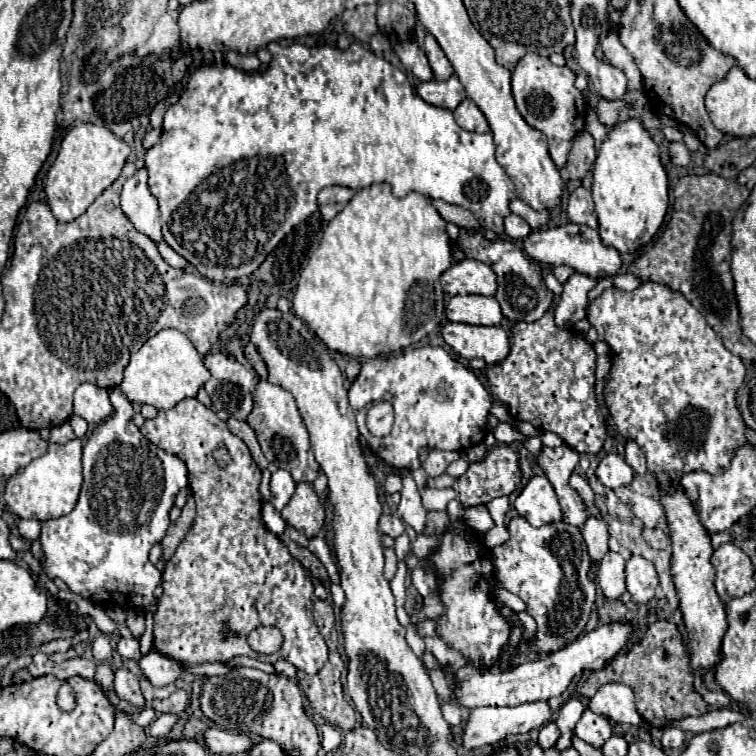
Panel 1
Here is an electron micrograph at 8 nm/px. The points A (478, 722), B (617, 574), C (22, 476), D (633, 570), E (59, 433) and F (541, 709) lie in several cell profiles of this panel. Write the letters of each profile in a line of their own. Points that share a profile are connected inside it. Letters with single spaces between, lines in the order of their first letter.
A F
B
C
D
E

